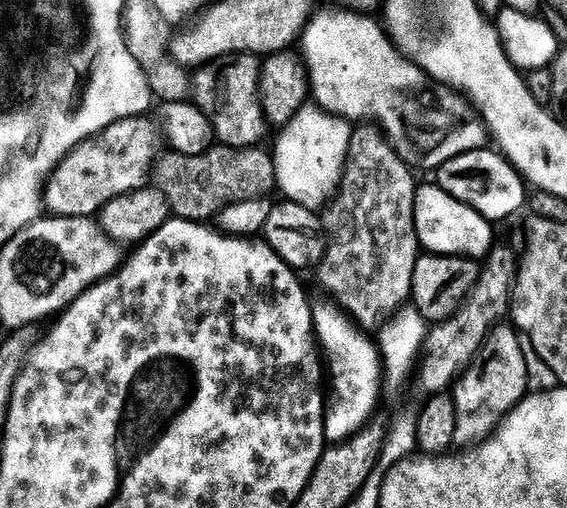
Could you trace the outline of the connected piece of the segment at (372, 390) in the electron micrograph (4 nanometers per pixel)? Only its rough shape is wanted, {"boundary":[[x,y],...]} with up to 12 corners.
{"boundary":[[334,308],[315,311],[315,337],[340,381],[327,403],[327,441],[373,417],[381,353]]}

